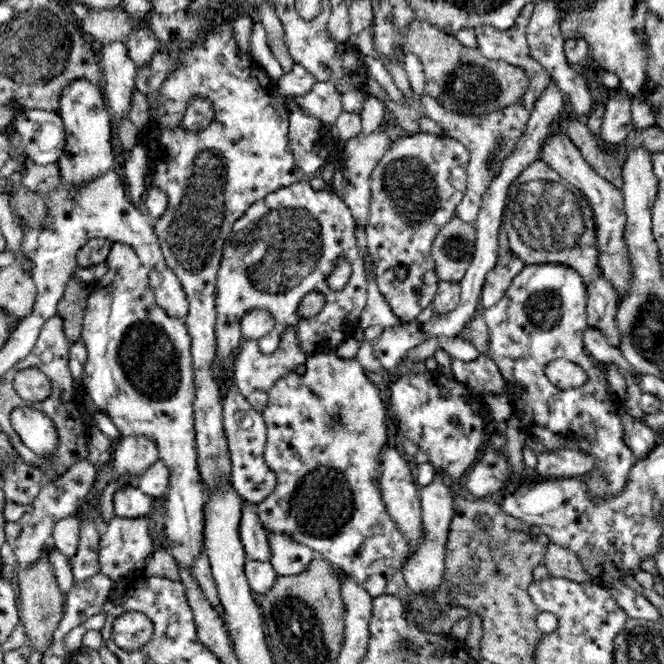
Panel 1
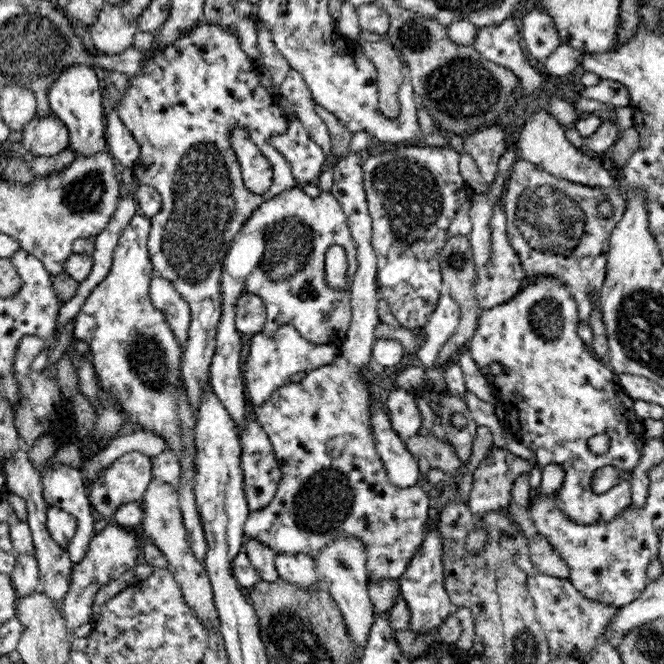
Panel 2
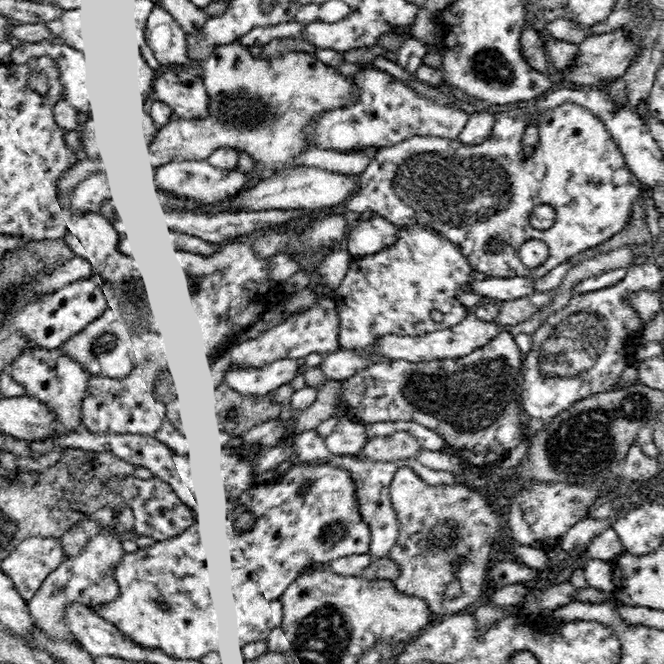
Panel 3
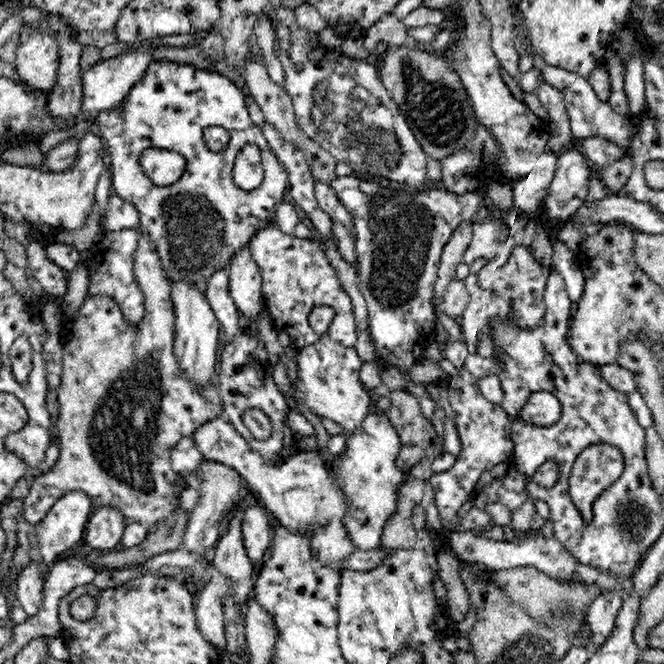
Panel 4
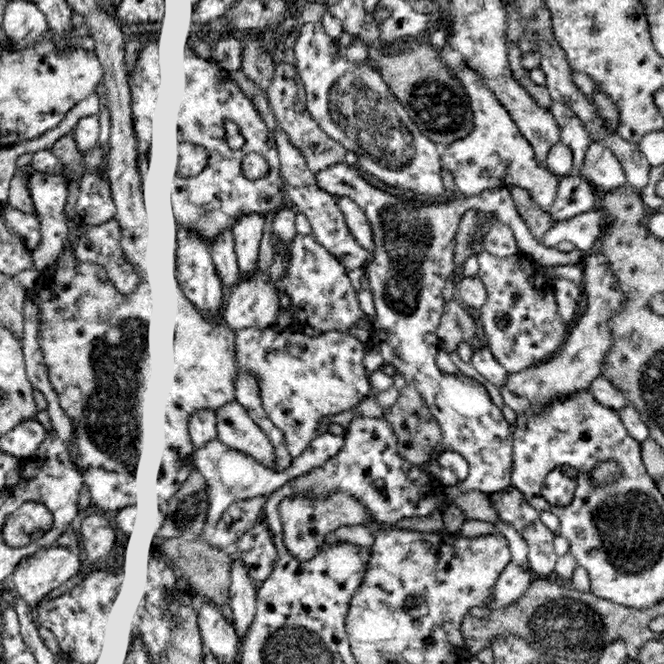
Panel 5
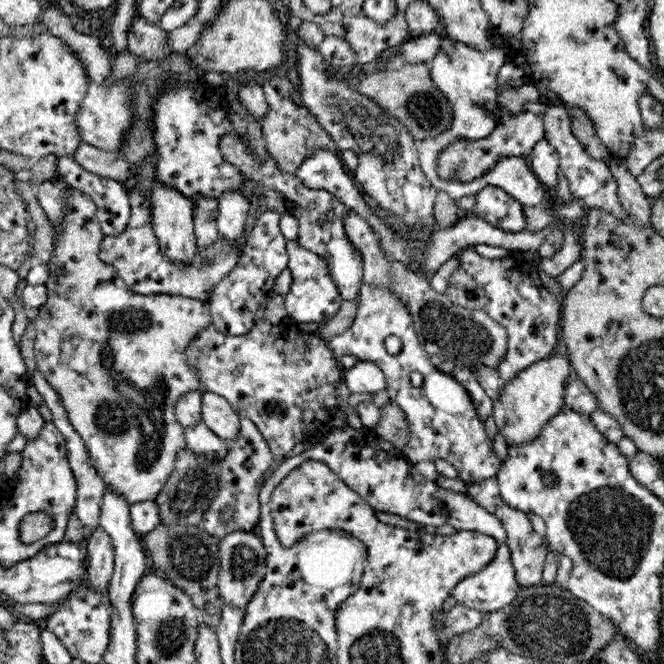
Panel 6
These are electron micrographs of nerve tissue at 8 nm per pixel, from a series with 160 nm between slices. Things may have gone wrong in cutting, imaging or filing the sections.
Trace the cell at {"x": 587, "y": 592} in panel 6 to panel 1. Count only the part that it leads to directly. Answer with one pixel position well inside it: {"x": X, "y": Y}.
{"x": 543, "y": 316}

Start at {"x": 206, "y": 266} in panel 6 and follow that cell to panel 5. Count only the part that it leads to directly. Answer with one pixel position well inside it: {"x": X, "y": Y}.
{"x": 100, "y": 245}

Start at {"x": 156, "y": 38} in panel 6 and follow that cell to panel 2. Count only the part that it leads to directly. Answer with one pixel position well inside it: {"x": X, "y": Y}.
{"x": 182, "y": 108}

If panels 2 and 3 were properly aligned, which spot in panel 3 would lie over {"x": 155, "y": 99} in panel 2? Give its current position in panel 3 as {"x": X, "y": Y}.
{"x": 580, "y": 148}

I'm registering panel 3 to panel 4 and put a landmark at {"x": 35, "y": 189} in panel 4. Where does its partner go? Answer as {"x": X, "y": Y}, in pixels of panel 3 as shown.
{"x": 504, "y": 29}

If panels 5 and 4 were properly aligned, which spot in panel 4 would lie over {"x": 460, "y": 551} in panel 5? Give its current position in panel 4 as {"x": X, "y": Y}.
{"x": 451, "y": 538}

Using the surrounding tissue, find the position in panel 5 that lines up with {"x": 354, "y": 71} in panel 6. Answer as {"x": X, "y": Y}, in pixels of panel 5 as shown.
{"x": 360, "y": 72}

